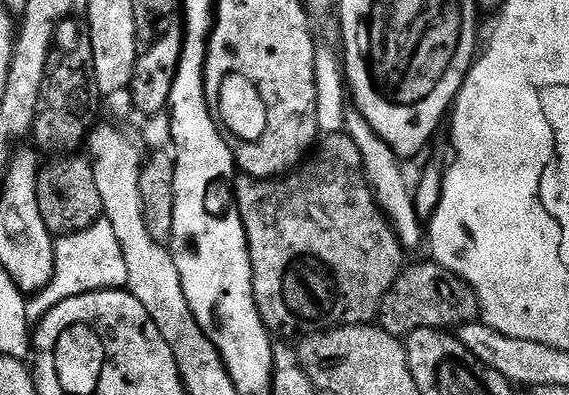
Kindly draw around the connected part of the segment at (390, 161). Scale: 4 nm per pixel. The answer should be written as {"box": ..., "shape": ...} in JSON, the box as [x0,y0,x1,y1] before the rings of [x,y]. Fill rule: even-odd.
{"box":[344,110,424,248],"shape":[[[347,110],[344,130],[347,135],[352,137],[352,141],[356,141],[356,149],[360,149],[366,181],[374,191],[374,200],[377,201],[378,206],[382,208],[382,212],[386,214],[386,218],[394,227],[396,237],[402,243],[403,248],[418,247],[421,243],[423,246],[424,221],[417,215],[412,183],[406,180],[406,175],[402,172],[403,160],[399,159],[398,154],[375,133],[372,125],[368,125],[368,121],[364,121],[364,117],[359,111]]]}

